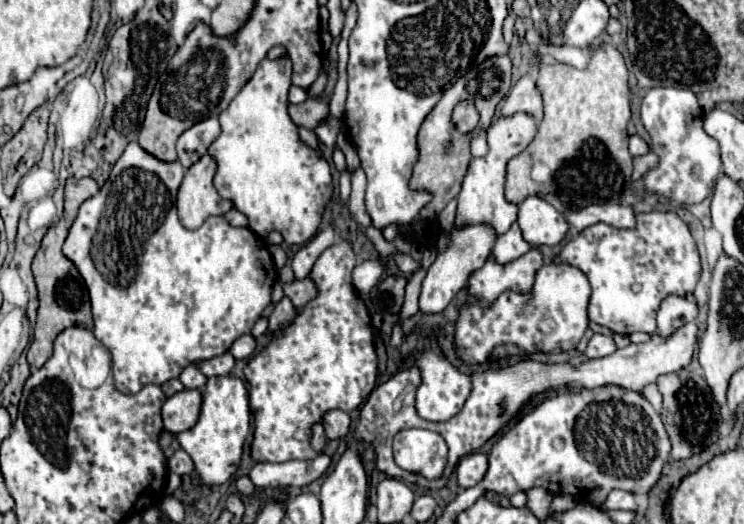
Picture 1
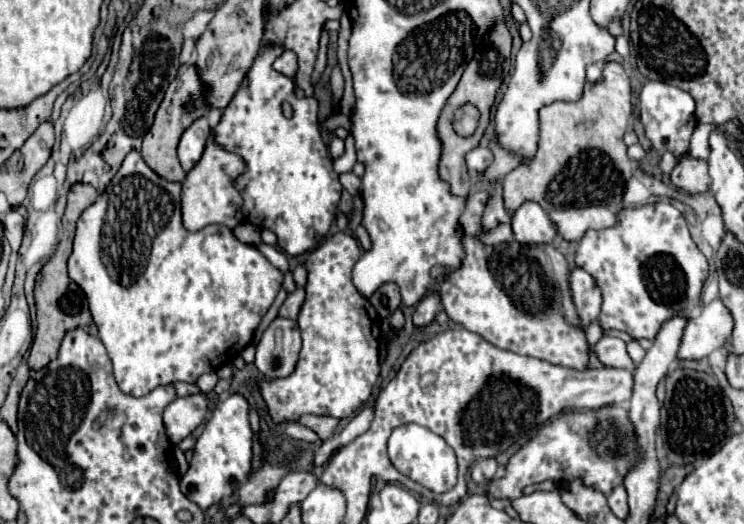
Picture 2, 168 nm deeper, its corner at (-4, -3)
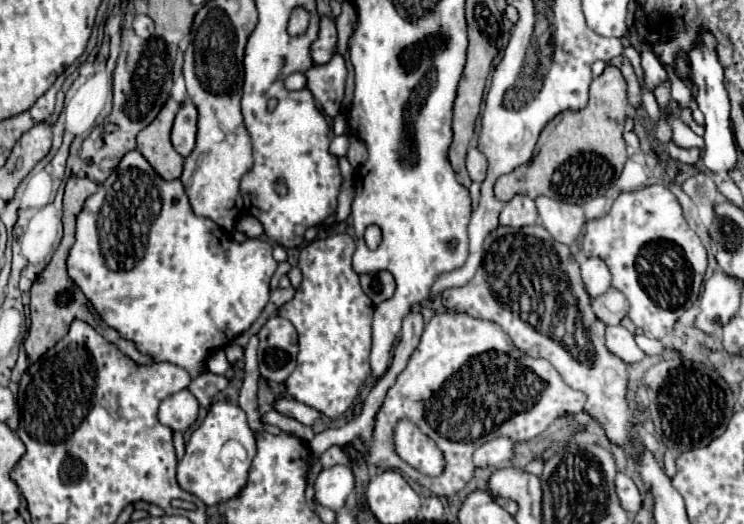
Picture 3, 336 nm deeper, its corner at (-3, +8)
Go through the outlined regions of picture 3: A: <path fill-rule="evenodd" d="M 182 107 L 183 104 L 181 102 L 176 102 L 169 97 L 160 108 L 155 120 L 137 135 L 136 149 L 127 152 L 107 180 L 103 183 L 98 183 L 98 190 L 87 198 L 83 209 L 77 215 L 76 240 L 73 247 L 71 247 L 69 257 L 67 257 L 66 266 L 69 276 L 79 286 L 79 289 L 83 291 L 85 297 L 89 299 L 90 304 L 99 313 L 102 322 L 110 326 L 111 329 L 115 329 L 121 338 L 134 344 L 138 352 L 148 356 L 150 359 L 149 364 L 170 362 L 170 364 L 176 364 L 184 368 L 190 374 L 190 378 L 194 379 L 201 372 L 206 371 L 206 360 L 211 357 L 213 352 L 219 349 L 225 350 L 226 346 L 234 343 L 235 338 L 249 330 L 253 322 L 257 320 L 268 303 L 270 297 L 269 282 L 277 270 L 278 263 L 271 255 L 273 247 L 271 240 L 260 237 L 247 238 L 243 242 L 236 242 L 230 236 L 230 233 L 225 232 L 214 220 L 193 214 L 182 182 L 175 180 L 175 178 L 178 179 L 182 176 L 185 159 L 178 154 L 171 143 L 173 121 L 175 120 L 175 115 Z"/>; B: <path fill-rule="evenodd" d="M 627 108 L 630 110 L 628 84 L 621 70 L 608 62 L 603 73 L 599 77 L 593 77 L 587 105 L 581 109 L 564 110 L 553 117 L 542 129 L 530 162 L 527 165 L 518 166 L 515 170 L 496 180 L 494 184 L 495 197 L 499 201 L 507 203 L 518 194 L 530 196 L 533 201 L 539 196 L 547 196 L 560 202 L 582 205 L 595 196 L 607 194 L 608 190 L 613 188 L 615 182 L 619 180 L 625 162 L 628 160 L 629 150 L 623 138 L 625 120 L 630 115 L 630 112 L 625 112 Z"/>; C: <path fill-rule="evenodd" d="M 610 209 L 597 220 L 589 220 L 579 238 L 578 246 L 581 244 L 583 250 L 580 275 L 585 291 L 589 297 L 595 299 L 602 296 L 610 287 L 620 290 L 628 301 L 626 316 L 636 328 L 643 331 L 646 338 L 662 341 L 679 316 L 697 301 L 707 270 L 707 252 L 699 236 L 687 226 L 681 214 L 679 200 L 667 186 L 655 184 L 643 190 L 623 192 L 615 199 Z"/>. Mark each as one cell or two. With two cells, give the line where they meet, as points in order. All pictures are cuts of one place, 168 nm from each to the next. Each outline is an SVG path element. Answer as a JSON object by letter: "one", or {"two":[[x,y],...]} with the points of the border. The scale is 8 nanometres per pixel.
{"A":{"two":[[136,149],[160,175],[166,179],[174,179]]},"B":"one","C":{"two":[[583,258],[599,258],[608,268],[611,286]]}}

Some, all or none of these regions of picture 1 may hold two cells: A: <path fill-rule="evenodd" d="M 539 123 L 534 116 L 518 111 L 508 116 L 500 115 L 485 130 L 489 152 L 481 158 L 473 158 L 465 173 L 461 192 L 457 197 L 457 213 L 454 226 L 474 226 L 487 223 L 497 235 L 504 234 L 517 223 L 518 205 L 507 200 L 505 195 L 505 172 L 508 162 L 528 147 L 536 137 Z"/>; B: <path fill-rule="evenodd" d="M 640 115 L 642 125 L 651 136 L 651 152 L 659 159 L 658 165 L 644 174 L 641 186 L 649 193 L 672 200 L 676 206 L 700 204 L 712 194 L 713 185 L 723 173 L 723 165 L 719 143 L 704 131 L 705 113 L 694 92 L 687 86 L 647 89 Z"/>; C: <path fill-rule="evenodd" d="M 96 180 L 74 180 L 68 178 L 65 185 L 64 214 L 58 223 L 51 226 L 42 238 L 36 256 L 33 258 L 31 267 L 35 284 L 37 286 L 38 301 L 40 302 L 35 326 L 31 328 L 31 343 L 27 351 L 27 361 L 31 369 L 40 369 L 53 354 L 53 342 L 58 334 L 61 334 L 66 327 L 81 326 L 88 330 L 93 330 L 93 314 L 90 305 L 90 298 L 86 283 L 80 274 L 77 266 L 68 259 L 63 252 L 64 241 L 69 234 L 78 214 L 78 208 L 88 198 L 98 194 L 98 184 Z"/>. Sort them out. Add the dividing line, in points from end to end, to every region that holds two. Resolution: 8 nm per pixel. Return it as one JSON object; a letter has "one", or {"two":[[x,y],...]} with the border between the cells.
{"A":"one","B":"one","C":"one"}

